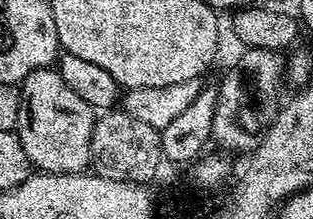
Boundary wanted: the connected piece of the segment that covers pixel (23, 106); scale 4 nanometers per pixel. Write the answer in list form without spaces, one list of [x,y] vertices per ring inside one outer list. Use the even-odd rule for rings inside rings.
[[[42,67],[25,77],[19,92],[17,134],[32,168],[48,175],[77,175],[91,165],[91,138],[96,112],[65,81],[58,70]]]

